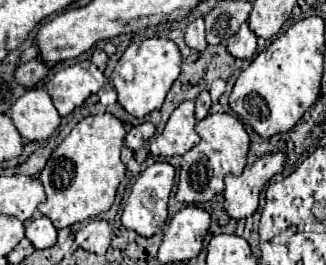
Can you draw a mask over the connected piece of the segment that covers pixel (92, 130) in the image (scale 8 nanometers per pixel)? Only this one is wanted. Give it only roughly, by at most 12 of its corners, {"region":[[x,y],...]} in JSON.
{"region":[[83,118],[39,178],[57,230],[111,208],[125,124]]}

